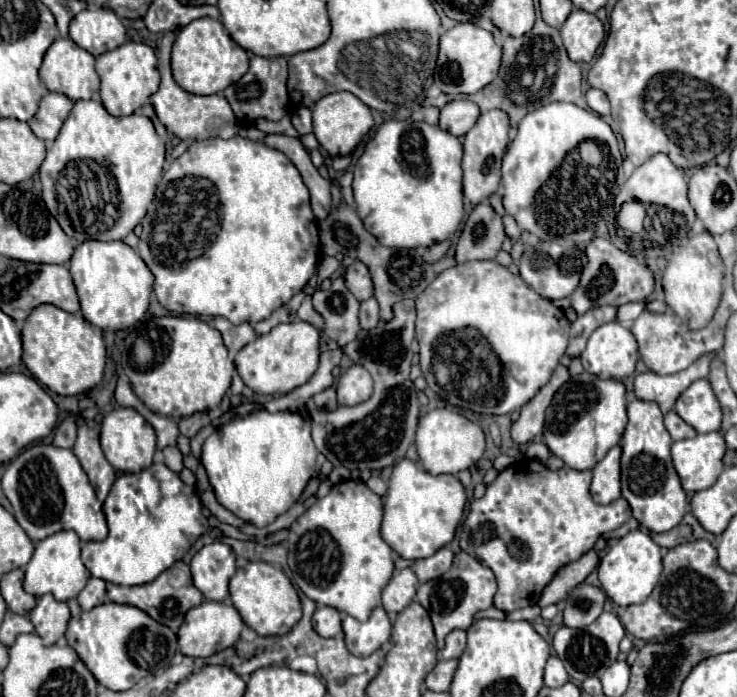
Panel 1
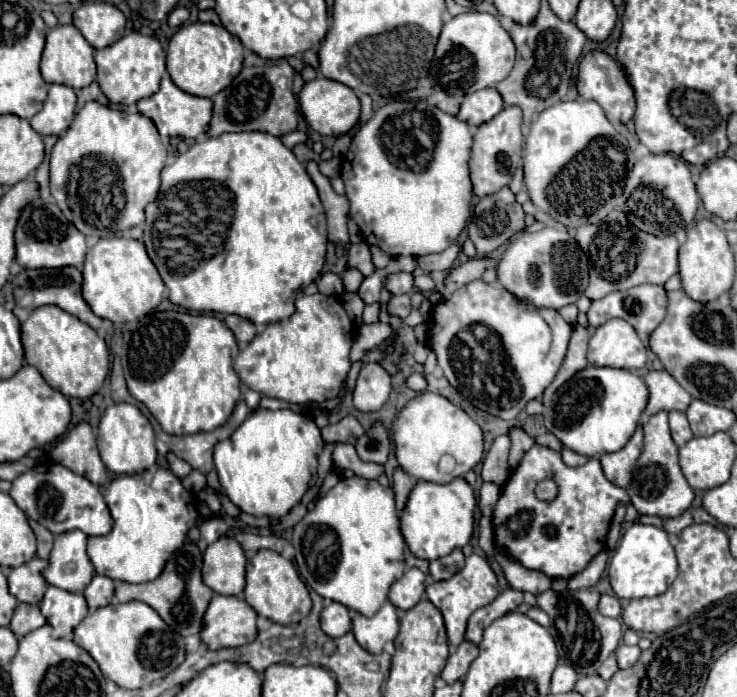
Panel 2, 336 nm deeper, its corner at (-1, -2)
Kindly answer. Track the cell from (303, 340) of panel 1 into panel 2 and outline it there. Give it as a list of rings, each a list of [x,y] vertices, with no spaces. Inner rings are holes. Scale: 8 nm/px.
[[[302,295],[296,299],[292,317],[268,325],[252,343],[238,353],[234,369],[242,383],[260,395],[290,403],[324,403],[338,395],[350,371],[350,347],[354,343],[354,323],[348,319],[338,297]]]

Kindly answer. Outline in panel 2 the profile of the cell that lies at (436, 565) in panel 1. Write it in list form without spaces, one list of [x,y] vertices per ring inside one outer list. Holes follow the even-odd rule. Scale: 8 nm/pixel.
[[[454,549],[450,555],[430,561],[430,577],[432,581],[442,581],[454,577],[464,567],[464,555],[460,549]]]

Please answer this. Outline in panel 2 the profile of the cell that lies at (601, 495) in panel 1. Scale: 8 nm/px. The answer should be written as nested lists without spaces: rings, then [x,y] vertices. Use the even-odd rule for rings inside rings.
[[[642,427],[634,431],[630,441],[620,451],[606,453],[600,457],[606,479],[616,487],[628,487],[632,479],[632,469],[636,459],[640,457],[640,451],[642,451]]]

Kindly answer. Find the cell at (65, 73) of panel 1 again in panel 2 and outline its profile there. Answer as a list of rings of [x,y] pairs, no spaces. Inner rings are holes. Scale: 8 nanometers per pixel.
[[[58,25],[46,35],[46,47],[42,53],[40,71],[46,83],[60,83],[72,89],[84,89],[96,79],[96,63],[94,63],[94,49],[88,47],[88,41],[74,25]]]

